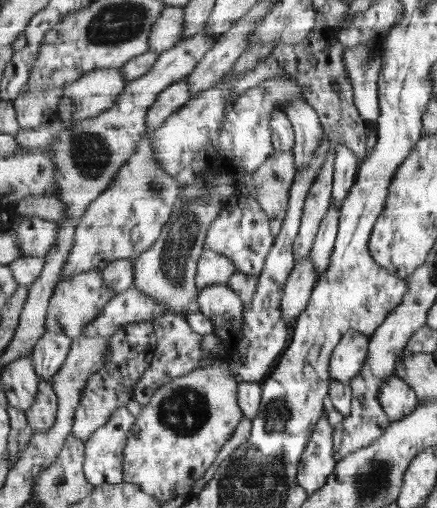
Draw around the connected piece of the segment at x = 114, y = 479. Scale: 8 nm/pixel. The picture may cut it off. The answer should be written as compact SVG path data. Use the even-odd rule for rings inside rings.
M127 406L118 408L112 414L110 421L92 434L92 437L85 442L86 458L84 462L84 472L89 484L95 487L109 484L115 485L123 482L125 447L128 443L129 434L136 423L136 416L129 412Z

